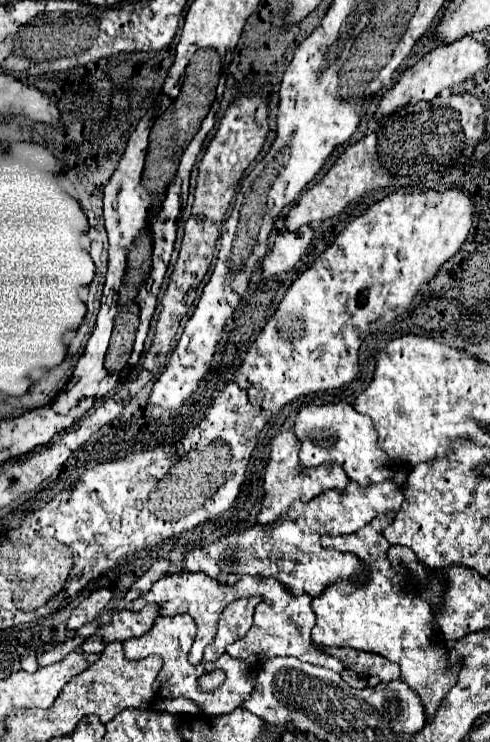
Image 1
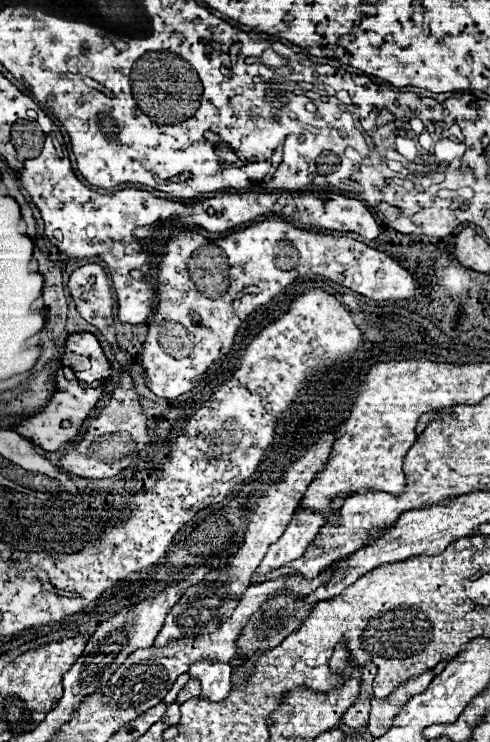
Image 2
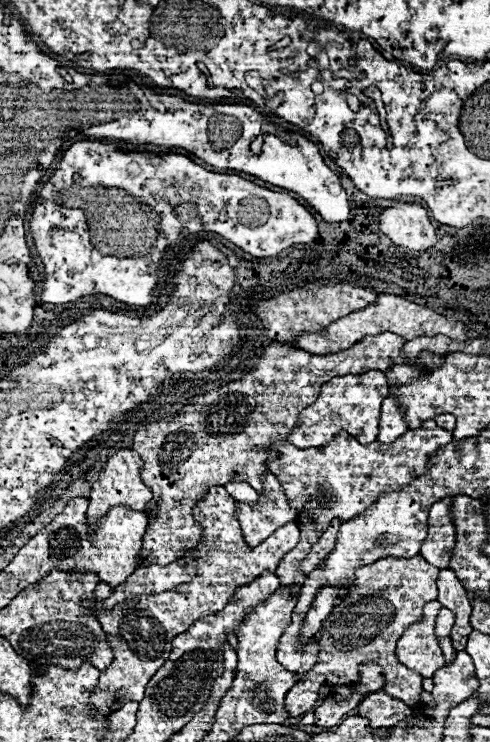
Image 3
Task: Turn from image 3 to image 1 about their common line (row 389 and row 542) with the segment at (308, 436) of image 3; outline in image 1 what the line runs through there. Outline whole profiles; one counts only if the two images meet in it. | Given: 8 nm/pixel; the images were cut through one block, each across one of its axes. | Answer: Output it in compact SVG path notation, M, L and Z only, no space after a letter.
M394 514L392 516L378 516L376 520L366 524L358 532L352 532L352 534L346 534L346 536L322 536L324 548L336 548L336 550L354 552L356 556L360 556L364 560L364 564L368 566L370 582L368 584L360 584L360 582L352 582L350 580L350 582L330 584L330 588L326 588L322 592L322 596L314 598L312 600L312 610L316 612L316 626L312 628L312 640L316 644L322 644L322 646L352 646L354 650L376 652L376 654L382 654L384 658L388 658L390 662L400 664L402 682L406 682L420 696L426 720L432 720L432 716L440 708L444 696L456 684L456 678L460 674L462 662L452 664L450 662L450 650L452 648L446 642L438 642L440 638L436 636L436 632L432 628L434 622L432 622L430 604L426 604L418 596L418 590L412 584L408 584L402 576L396 576L396 572L392 572L392 566L388 564L388 560L384 560L384 550L388 550L390 544L382 536L382 530L392 522L392 518L394 518Z

